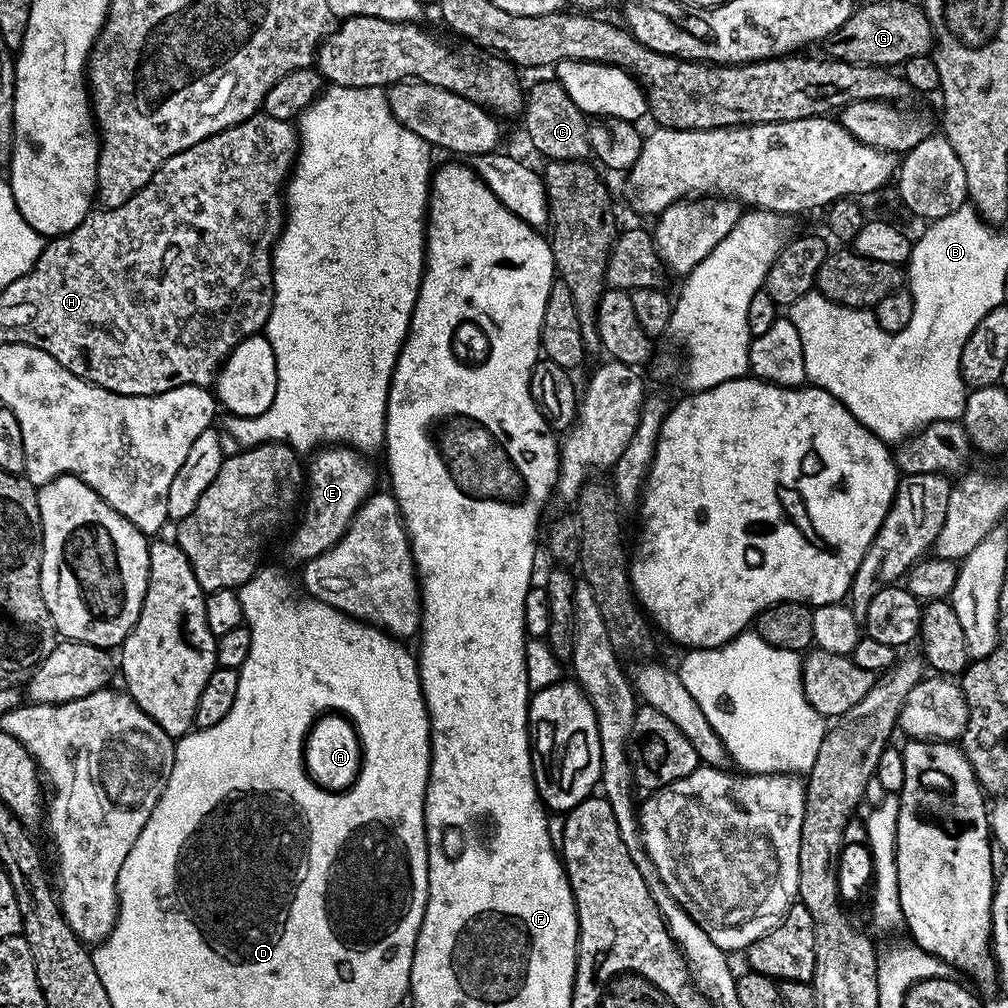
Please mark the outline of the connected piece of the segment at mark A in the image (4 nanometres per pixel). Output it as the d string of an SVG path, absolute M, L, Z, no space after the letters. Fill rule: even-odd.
M340 704L316 708L316 712L308 716L304 732L300 732L300 772L304 772L304 780L308 780L308 785L316 788L316 792L340 800L340 796L352 796L352 792L360 788L364 768L368 768L368 740L364 740L360 720L356 720L348 708L340 708Z

